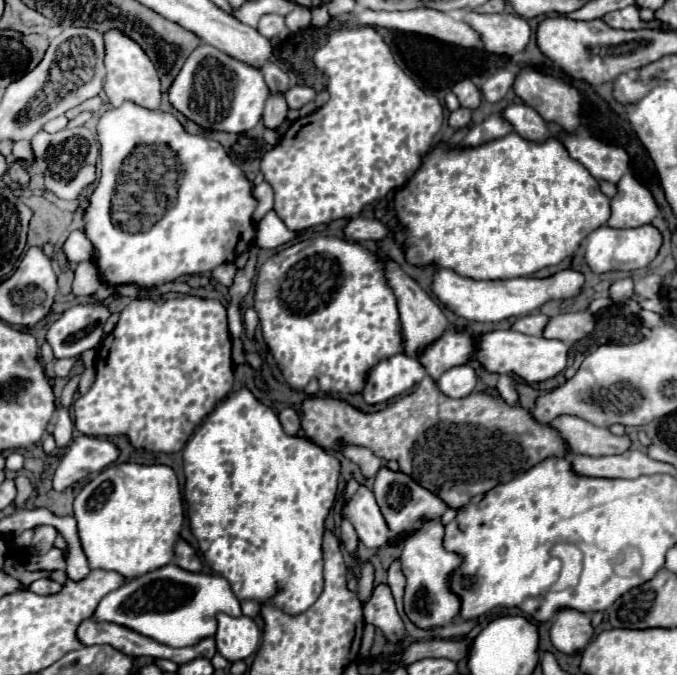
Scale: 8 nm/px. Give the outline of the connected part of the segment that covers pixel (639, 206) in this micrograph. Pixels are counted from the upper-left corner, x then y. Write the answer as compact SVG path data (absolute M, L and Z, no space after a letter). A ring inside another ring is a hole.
M625 174L617 183L617 195L611 199L611 217L609 227L641 227L651 223L659 215L659 207L649 189L645 189L631 174Z

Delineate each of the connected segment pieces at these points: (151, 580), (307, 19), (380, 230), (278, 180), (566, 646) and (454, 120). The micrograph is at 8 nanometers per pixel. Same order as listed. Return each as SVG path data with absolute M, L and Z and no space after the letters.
M169 563L161 569L145 573L143 577L131 579L119 589L107 593L99 601L93 613L93 621L107 621L127 627L169 647L187 647L215 635L217 613L227 613L233 617L241 615L239 599L233 595L229 583L221 575L191 573L183 571L175 563Z
M297 5L291 13L285 15L285 25L287 25L287 29L291 29L291 31L305 29L307 25L311 25L311 11L309 11L307 7Z
M357 217L357 219L349 219L345 225L345 237L351 241L365 241L365 239L383 239L387 235L387 229L383 227L383 223L375 221L375 219L365 219L365 217Z
M371 27L333 31L327 45L315 51L313 63L329 79L329 101L313 115L291 123L281 143L261 159L265 181L269 181L275 191L273 209L291 231L329 223L339 217L357 217L365 205L383 199L395 187L403 185L419 167L421 155L431 147L443 123L441 101L421 91L415 81L405 75L395 62L391 48Z
M561 609L551 625L551 641L561 653L581 651L593 637L593 627L587 613Z
M459 107L457 111L453 111L449 115L449 125L455 127L455 129L465 127L469 121L471 121L471 109L467 109L467 107Z

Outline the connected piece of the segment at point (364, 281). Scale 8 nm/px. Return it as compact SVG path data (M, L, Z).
M313 237L313 239L303 239L299 243L293 243L281 251L277 251L273 257L269 257L263 267L259 269L257 281L255 281L255 309L259 313L259 323L263 329L263 339L271 351L271 355L275 357L285 381L295 387L295 389L305 389L305 385L317 377L319 379L319 387L323 393L355 393L361 391L365 385L365 373L379 363L379 359L387 359L395 353L401 353L401 323L399 323L399 311L397 311L397 301L393 291L387 287L385 279L383 279L383 265L377 259L375 253L363 249L359 243L351 243L345 239L337 239L337 237Z

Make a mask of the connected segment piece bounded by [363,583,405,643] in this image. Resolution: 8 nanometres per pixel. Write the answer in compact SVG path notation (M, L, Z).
M387 583L375 585L369 601L363 607L363 615L365 621L379 627L391 643L399 643L405 637L405 627Z

